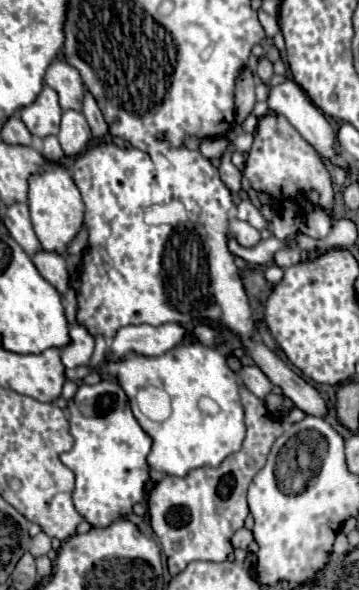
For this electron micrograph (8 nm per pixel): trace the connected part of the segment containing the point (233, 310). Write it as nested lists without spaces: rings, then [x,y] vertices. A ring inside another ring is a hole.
[[[100,144],[100,146],[96,146],[96,148],[84,152],[82,156],[78,156],[78,158],[74,160],[74,174],[72,174],[72,178],[74,178],[74,182],[76,182],[76,186],[78,186],[80,194],[82,194],[82,200],[84,200],[84,204],[86,204],[84,222],[86,222],[88,234],[90,234],[90,238],[88,238],[88,250],[86,250],[86,254],[84,254],[82,260],[80,260],[80,268],[82,268],[80,280],[82,280],[82,286],[80,286],[80,294],[78,294],[78,322],[84,324],[90,334],[102,334],[106,340],[110,340],[110,338],[116,334],[118,328],[128,326],[128,324],[160,326],[160,324],[166,324],[166,322],[176,322],[176,324],[182,324],[182,326],[190,326],[190,324],[194,324],[194,320],[212,320],[212,322],[224,324],[226,328],[234,330],[234,332],[242,338],[242,342],[244,342],[244,346],[246,346],[246,352],[254,358],[254,362],[260,366],[260,370],[262,370],[276,386],[280,386],[282,392],[284,392],[302,412],[306,412],[306,414],[310,414],[310,416],[326,418],[328,406],[326,406],[326,402],[322,400],[322,396],[318,394],[318,390],[316,390],[312,384],[308,384],[304,378],[300,378],[286,362],[282,362],[282,360],[280,360],[272,350],[268,350],[260,340],[254,338],[252,310],[250,310],[250,304],[248,304],[244,286],[242,286],[242,282],[240,282],[238,268],[236,268],[236,264],[234,264],[234,260],[232,260],[232,254],[230,254],[230,250],[228,250],[228,246],[226,246],[228,210],[232,208],[232,194],[230,194],[230,190],[224,186],[224,182],[220,180],[218,170],[212,166],[210,160],[206,160],[198,150],[188,150],[188,148],[182,146],[182,148],[176,148],[174,164],[172,164],[168,158],[160,156],[160,168],[158,168],[158,166],[152,162],[152,158],[150,158],[148,154],[144,154],[144,152],[136,150],[136,148],[118,148],[118,146],[114,146],[114,144]],[[172,200],[178,200],[178,202],[184,204],[186,214],[188,214],[188,220],[190,220],[190,224],[194,224],[194,226],[184,226],[184,230],[178,230],[178,228],[174,228],[174,226],[148,226],[144,220],[145,210],[152,205],[168,204],[172,202]]]

